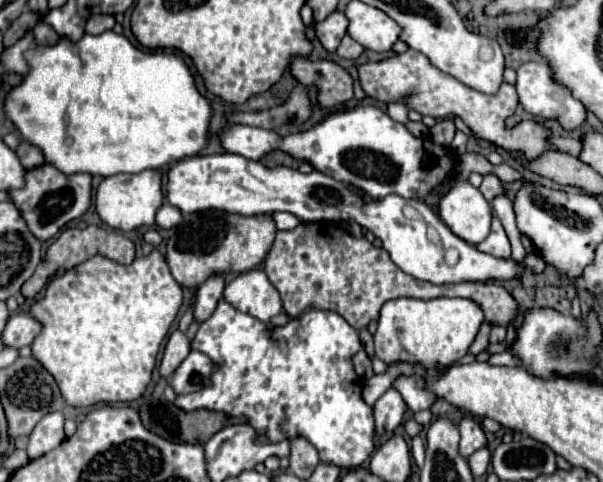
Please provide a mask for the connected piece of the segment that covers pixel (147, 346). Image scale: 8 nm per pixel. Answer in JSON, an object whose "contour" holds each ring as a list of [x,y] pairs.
{"contour":[[[159,250],[135,258],[129,266],[105,256],[91,256],[65,274],[53,276],[45,286],[45,296],[31,304],[29,316],[37,318],[43,326],[39,336],[31,342],[31,350],[43,368],[51,372],[67,404],[87,408],[97,402],[131,402],[145,392],[159,346],[181,304],[183,290],[171,276],[167,260]]]}

